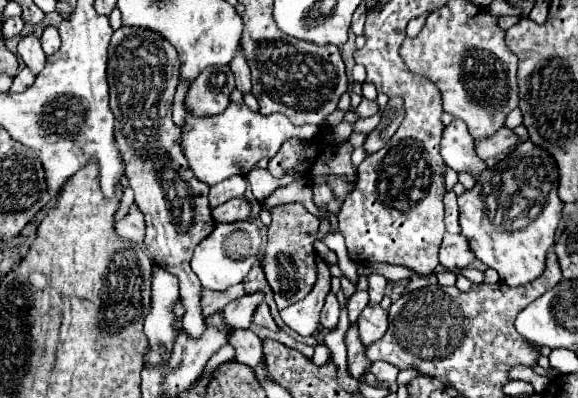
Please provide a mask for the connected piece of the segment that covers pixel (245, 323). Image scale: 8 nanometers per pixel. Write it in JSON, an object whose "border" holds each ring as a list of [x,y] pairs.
{"border":[[[253,292],[253,294],[245,294],[233,300],[231,304],[227,304],[227,308],[223,308],[227,326],[229,328],[249,328],[253,320],[253,312],[263,302],[263,298],[265,298],[263,292]]]}

